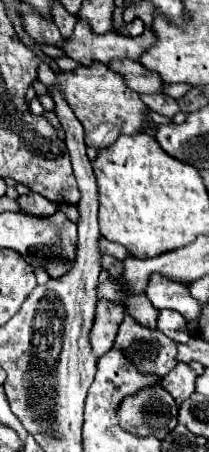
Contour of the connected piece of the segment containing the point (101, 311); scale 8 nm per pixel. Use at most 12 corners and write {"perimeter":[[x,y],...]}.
{"perimeter":[[98,303],[90,347],[98,359],[112,349],[126,309]]}

